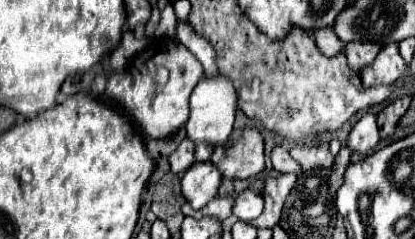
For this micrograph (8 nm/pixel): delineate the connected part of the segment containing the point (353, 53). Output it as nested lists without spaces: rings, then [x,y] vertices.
[[[347,44],[345,56],[347,56],[351,70],[355,74],[361,74],[361,70],[375,60],[379,48],[381,48],[379,44]]]

